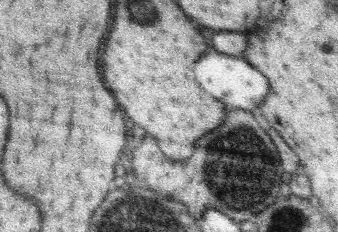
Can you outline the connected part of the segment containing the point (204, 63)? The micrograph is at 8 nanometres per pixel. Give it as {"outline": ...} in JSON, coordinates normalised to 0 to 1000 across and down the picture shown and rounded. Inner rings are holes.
{"outline":[[[618,224],[583,259],[577,336],[583,336],[583,362],[601,371],[630,422],[719,474],[760,466],[790,418],[802,379],[796,345],[766,302],[749,302],[749,284],[737,284],[719,250],[689,250],[648,224]]]}

